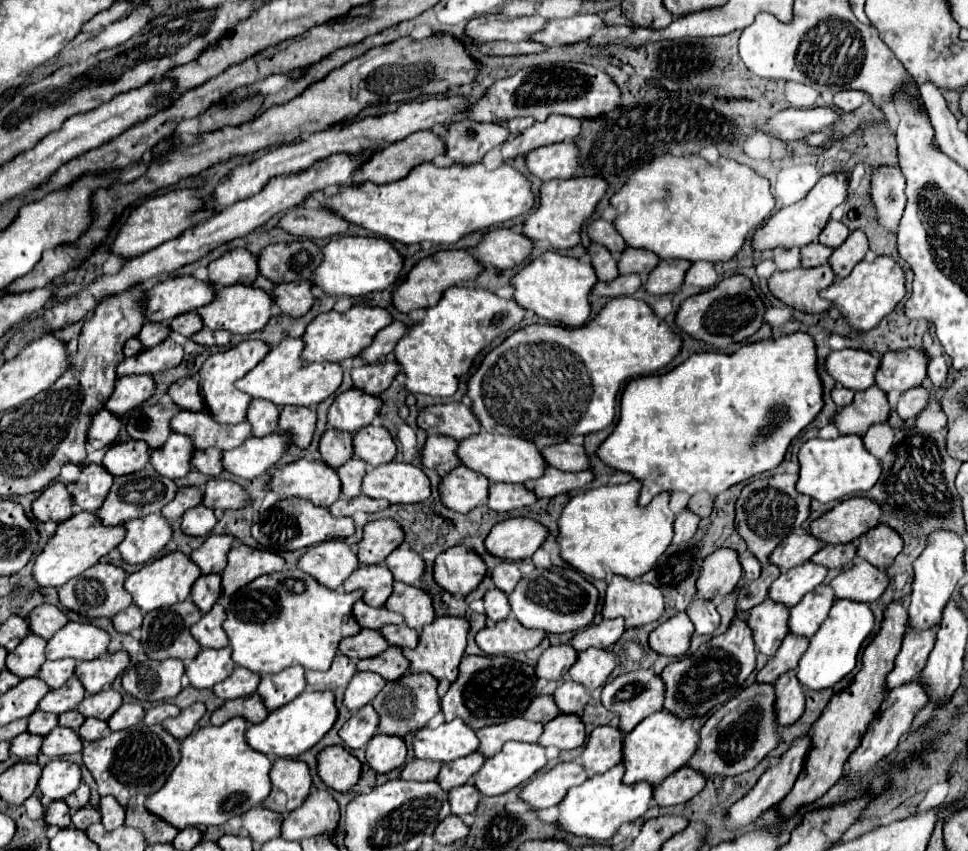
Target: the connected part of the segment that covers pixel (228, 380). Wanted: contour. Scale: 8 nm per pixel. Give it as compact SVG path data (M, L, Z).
M246 340L246 342L240 342L238 346L232 346L224 352L218 352L206 358L206 362L198 372L198 382L204 394L204 402L216 422L240 424L242 420L246 420L246 408L250 406L252 396L246 396L246 392L238 392L238 388L234 388L234 382L246 376L268 352L270 352L270 346L266 342Z

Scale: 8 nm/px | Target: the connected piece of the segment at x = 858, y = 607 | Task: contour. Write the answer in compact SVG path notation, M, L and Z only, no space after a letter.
M836 600L828 618L818 628L818 632L810 638L810 646L800 658L798 664L798 680L804 688L810 690L822 690L838 680L842 680L848 672L856 666L856 656L862 646L862 642L874 632L876 620L868 604L858 604L852 600Z

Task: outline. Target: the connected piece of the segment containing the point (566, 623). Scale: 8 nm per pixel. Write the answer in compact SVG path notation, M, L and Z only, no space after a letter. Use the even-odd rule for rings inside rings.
M552 566L552 568L536 568L530 576L522 578L514 592L508 596L510 608L516 620L526 628L542 628L552 634L582 630L592 624L596 616L598 590L592 582L582 576L576 568L570 566Z

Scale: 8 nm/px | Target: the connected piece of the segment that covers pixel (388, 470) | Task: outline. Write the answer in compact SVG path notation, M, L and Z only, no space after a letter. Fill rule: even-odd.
M388 462L368 470L362 480L362 494L384 498L390 504L416 504L428 500L432 488L422 468L404 462Z

